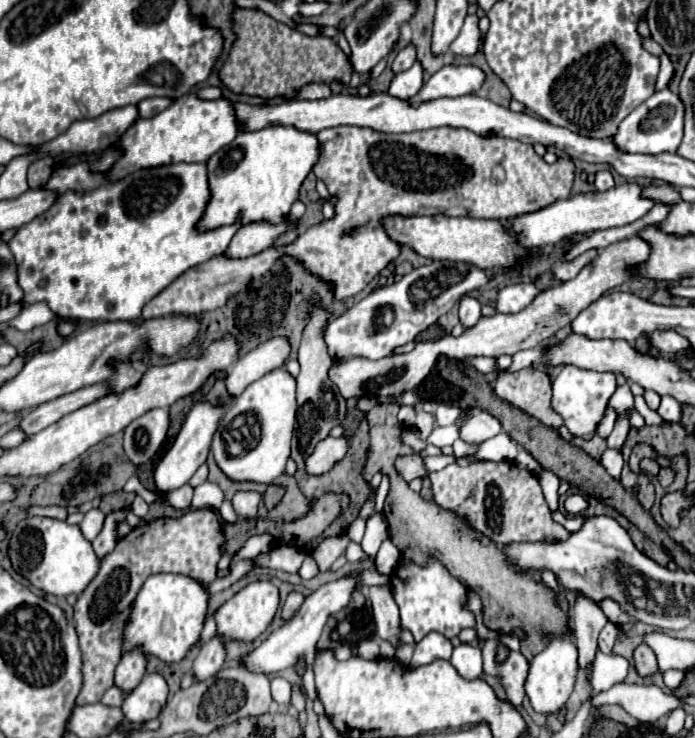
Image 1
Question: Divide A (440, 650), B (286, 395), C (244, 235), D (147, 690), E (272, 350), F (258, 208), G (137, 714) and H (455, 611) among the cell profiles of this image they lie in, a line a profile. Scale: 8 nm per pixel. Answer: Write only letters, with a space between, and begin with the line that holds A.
A
B
C
D G
E
F
H

